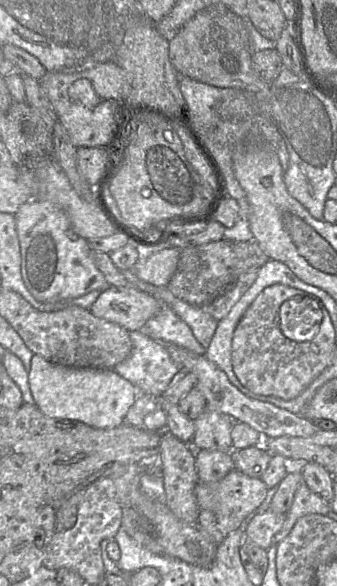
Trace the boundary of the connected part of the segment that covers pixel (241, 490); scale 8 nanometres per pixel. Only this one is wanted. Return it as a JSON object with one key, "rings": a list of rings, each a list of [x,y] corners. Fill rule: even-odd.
{"rings":[[[233,470],[216,482],[204,483],[198,481],[194,492],[200,509],[214,513],[219,531],[227,536],[237,530],[245,518],[255,511],[264,501],[268,488],[260,478],[250,477]]]}

